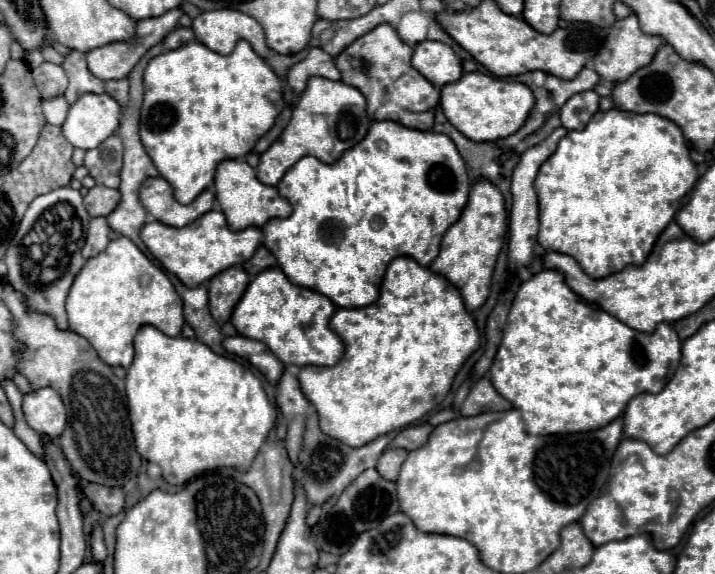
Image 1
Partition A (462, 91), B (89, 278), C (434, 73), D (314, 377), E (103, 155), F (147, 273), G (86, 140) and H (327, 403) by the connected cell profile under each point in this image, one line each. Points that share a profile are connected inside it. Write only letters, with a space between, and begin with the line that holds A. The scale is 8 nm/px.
A
B F
C
D H
E
G

